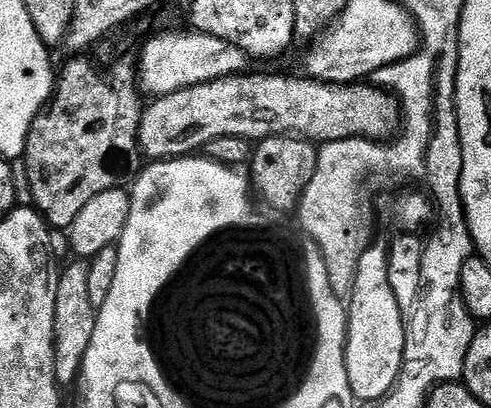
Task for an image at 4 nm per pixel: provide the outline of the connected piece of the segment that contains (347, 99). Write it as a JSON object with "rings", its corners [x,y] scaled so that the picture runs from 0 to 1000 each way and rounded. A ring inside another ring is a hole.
{"rings":[[[523,176],[507,184],[456,186],[318,238],[289,279],[287,306],[285,299],[277,306],[277,350],[287,350],[301,390],[318,397],[391,375],[393,343],[420,348],[448,333],[487,333],[501,348],[578,331],[635,348],[692,348],[727,336],[774,346],[792,324],[796,235],[774,211],[737,201],[666,206],[613,181],[538,186]]]}

